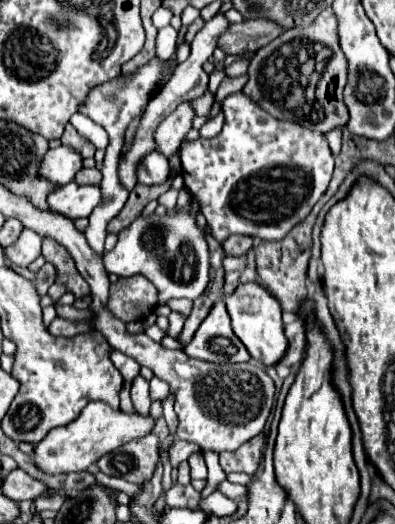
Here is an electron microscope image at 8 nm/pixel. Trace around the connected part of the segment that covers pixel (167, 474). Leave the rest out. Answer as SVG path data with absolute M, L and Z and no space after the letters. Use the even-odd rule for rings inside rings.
M164 448L164 450L162 450L162 463L164 467L162 485L164 490L166 491L170 489L172 486L171 479L172 466L168 464L168 448Z

